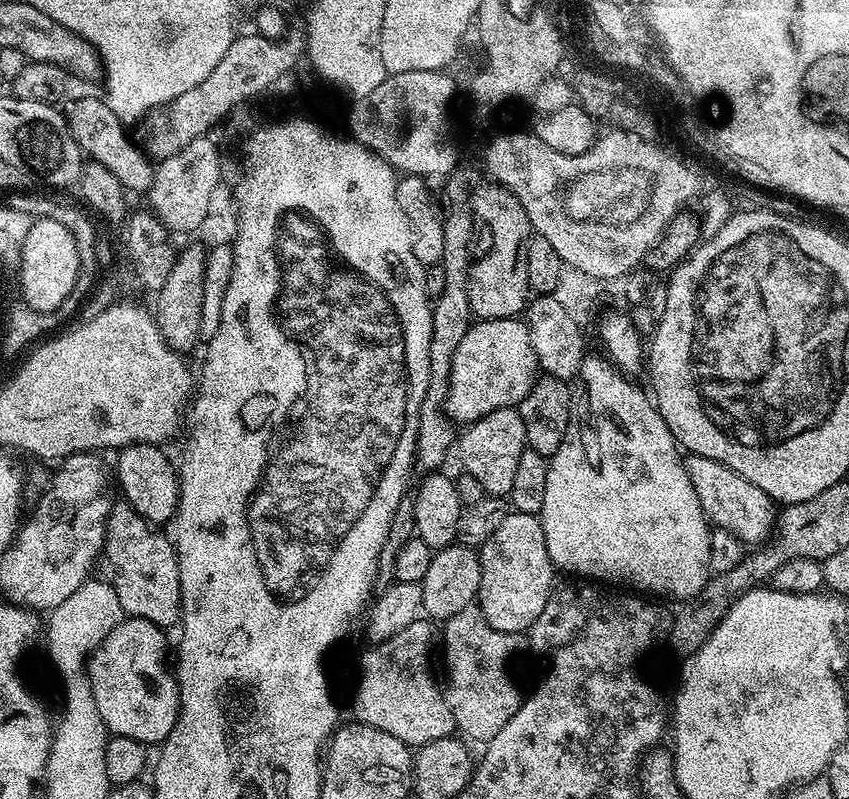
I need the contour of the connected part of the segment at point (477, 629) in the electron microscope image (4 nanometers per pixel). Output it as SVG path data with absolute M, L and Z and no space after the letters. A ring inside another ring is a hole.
M469 606L463 608L458 614L454 614L448 620L443 621L442 624L442 664L448 667L448 680L446 676L446 699L448 702L448 708L452 711L452 717L456 723L456 728L459 731L464 731L463 735L467 737L469 741L481 740L481 742L487 742L494 738L494 734L498 734L498 730L502 730L502 726L506 726L506 722L510 722L510 718L514 718L514 714L520 709L521 704L524 703L526 696L522 691L520 693L520 684L516 681L516 668L512 665L512 644L509 635L505 632L496 632L490 626L490 622L486 622L486 618L481 614L479 607Z

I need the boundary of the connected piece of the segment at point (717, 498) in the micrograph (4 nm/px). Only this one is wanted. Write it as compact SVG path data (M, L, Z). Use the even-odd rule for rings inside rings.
M689 455L684 468L688 471L690 486L694 486L694 494L698 494L705 516L719 531L729 532L739 543L741 540L748 544L746 546L763 545L773 535L778 512L774 501L758 490L758 486L746 482L742 474L730 470L725 464L714 462L714 458Z

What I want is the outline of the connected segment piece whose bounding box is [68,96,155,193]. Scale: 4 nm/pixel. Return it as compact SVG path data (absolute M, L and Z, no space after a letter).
M90 96L75 106L74 112L68 116L68 131L75 138L81 153L110 170L127 191L151 191L155 176L153 163L146 161L145 156L131 144L125 134L125 125L101 97Z

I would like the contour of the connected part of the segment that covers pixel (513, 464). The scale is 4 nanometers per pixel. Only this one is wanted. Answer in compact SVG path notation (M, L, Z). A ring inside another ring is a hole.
M503 408L486 414L481 420L467 425L458 436L460 464L467 475L474 477L489 496L507 497L514 486L514 474L518 471L518 458L528 448L526 426L516 408Z

